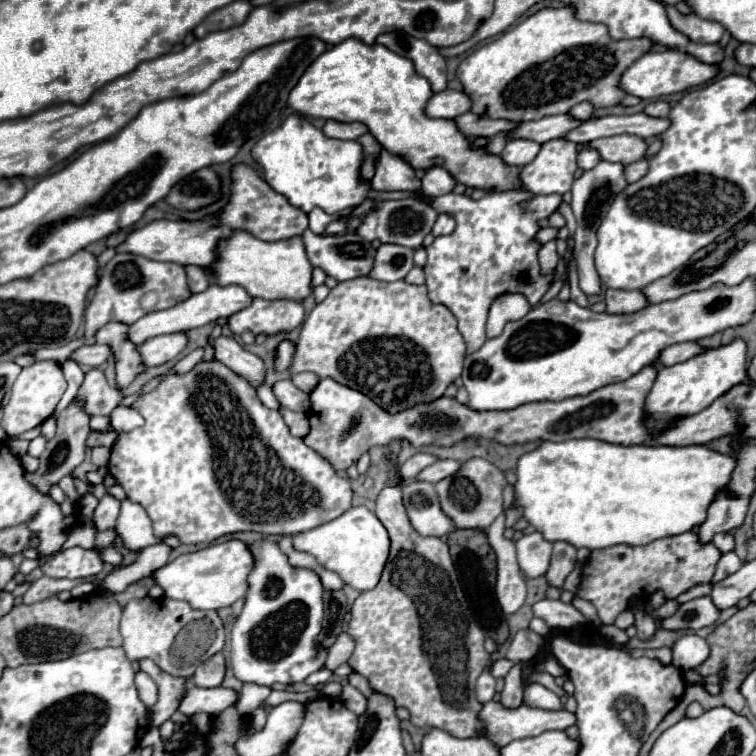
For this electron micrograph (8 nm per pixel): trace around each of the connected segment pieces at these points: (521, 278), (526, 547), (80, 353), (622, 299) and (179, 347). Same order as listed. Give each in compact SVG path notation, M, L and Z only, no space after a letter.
M508 190L508 192L494 192L480 200L472 200L464 194L444 194L436 200L430 200L432 208L436 212L448 212L456 218L456 230L450 236L438 236L428 248L428 260L424 264L426 272L426 288L428 298L436 304L448 306L454 316L458 318L460 334L466 340L466 354L476 352L480 344L486 340L486 316L492 300L504 292L520 292L528 298L528 302L534 306L540 302L540 298L546 294L552 276L542 276L538 266L538 250L540 244L534 242L534 234L540 230L538 220L548 218L562 202L560 194L548 194L548 196L530 196L528 190Z
M540 532L524 534L516 540L518 566L528 578L536 578L546 574L552 554L552 542L548 542Z
M94 344L94 346L80 346L78 350L74 350L70 354L68 360L74 360L82 368L98 368L98 366L102 366L106 362L108 356L110 356L108 346Z
M606 290L606 306L610 314L632 314L648 306L642 290Z
M174 332L168 336L154 336L140 344L140 354L146 366L158 366L174 360L188 346L186 332Z

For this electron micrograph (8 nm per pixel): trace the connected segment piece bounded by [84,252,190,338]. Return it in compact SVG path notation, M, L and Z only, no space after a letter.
M116 254L102 270L96 294L86 308L86 338L94 336L104 324L112 320L120 320L126 324L134 324L138 318L146 316L154 310L170 308L180 300L190 296L186 284L186 270L174 262L156 262L136 254Z

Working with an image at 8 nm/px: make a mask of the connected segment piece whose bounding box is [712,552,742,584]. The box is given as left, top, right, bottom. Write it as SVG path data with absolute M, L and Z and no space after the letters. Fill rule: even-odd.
M728 552L728 554L722 554L718 566L716 566L716 574L712 578L712 584L718 584L720 580L724 580L726 576L730 576L732 572L736 572L738 568L742 566L742 562L738 560L738 556L734 552Z

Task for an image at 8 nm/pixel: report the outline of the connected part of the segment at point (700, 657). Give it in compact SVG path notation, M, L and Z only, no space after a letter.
M686 634L682 636L674 648L672 648L672 664L680 670L690 670L706 662L710 656L710 646L704 638L696 634Z

